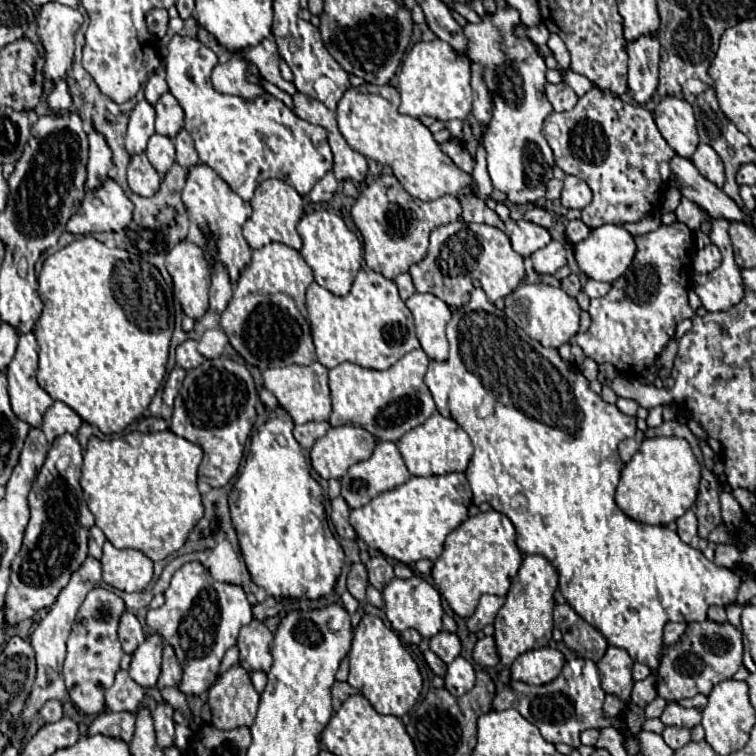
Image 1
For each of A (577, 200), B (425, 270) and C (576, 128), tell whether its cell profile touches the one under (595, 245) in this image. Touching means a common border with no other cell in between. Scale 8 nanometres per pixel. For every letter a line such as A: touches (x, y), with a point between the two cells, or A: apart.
A: apart
B: apart
C: touches (606, 223)

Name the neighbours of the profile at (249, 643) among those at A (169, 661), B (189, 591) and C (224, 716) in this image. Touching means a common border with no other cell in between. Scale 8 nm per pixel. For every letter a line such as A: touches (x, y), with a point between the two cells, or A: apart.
A: apart
B: touches (242, 628)
C: touches (245, 666)

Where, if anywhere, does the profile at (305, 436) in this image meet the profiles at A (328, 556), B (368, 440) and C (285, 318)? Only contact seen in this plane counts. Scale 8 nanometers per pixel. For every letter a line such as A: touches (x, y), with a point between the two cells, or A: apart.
A: touches (295, 438)
B: touches (320, 438)
C: apart

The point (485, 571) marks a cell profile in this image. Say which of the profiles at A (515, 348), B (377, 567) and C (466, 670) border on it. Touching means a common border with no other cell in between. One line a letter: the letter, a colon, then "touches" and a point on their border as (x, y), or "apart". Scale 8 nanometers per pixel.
A: touches (513, 526)
B: apart
C: apart

